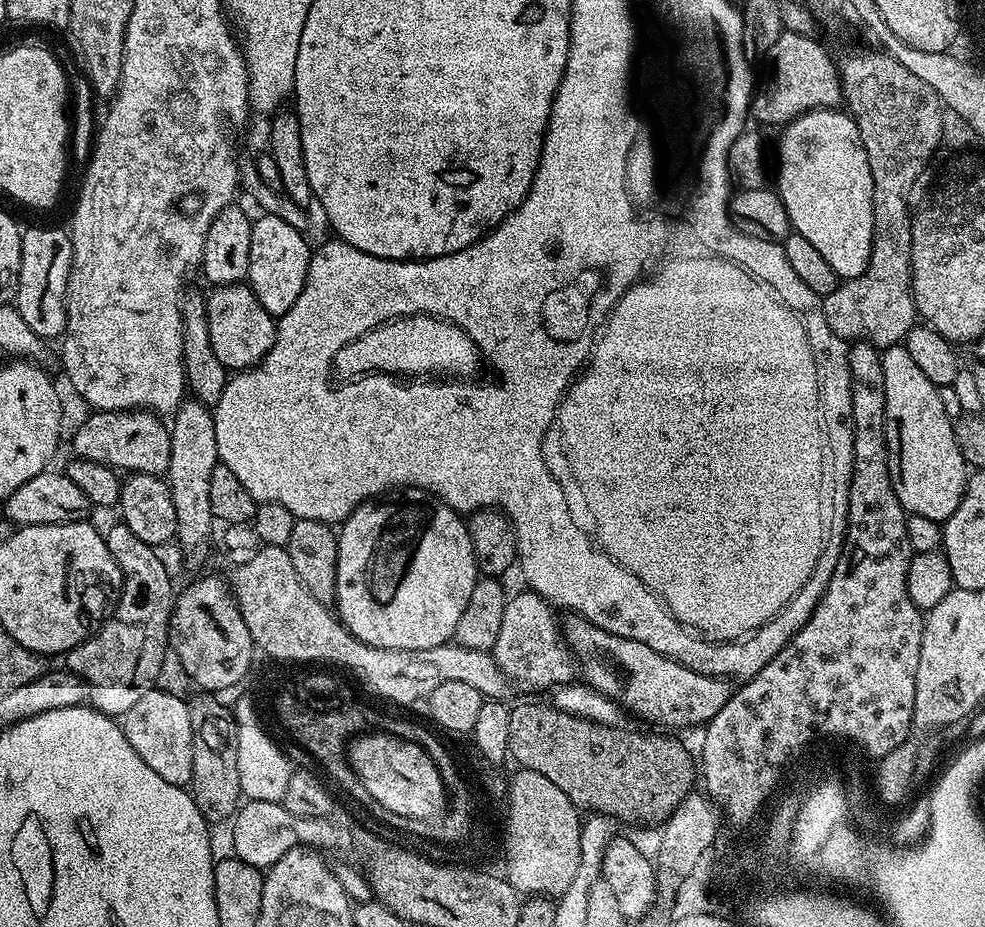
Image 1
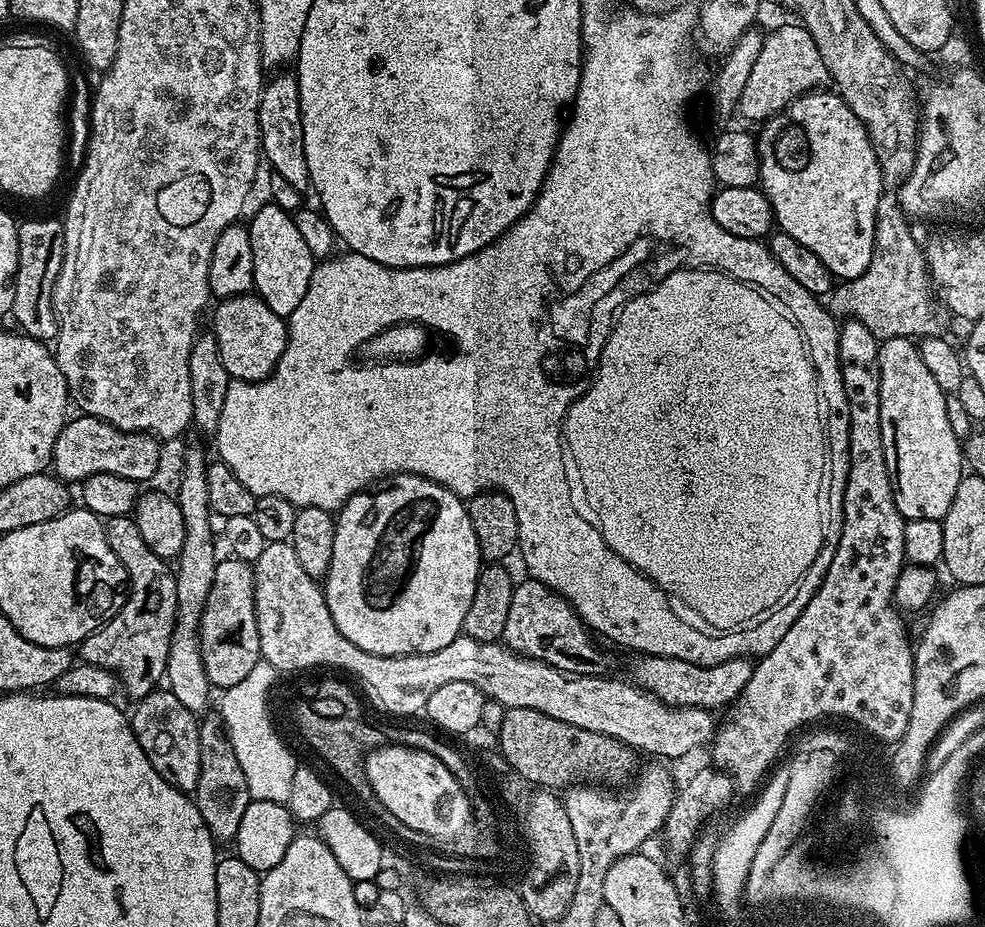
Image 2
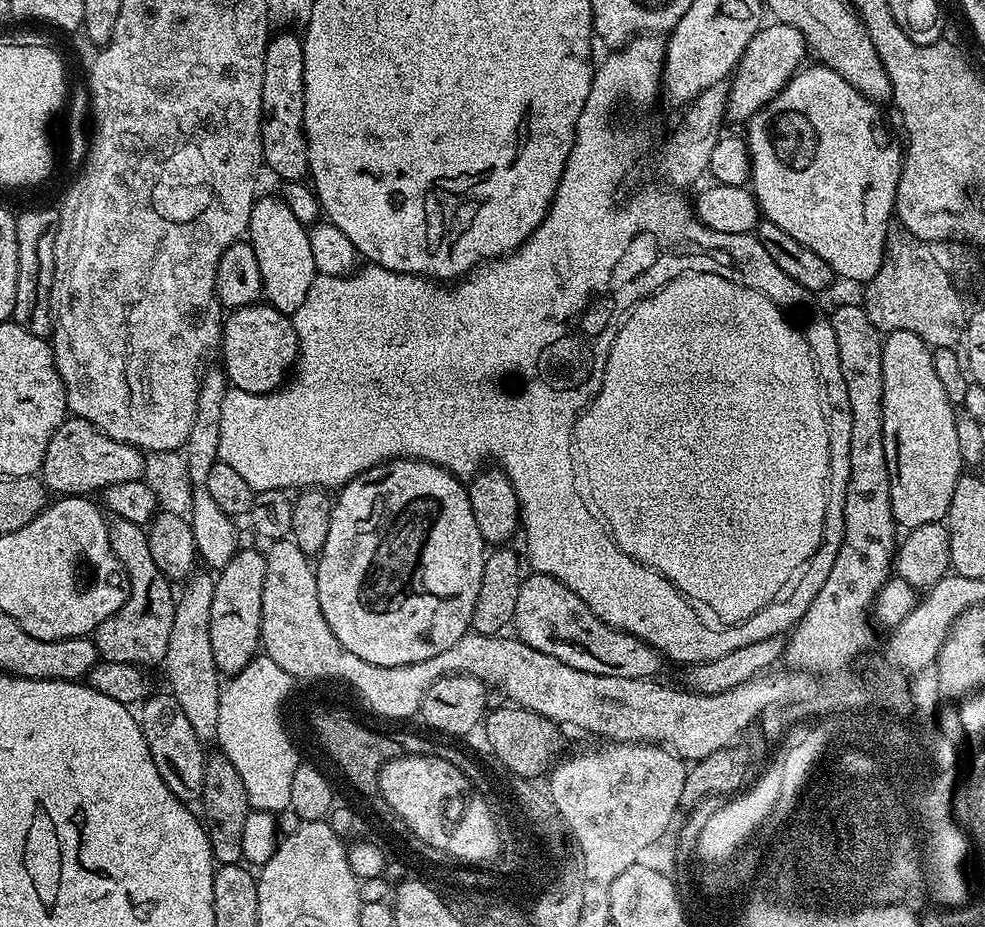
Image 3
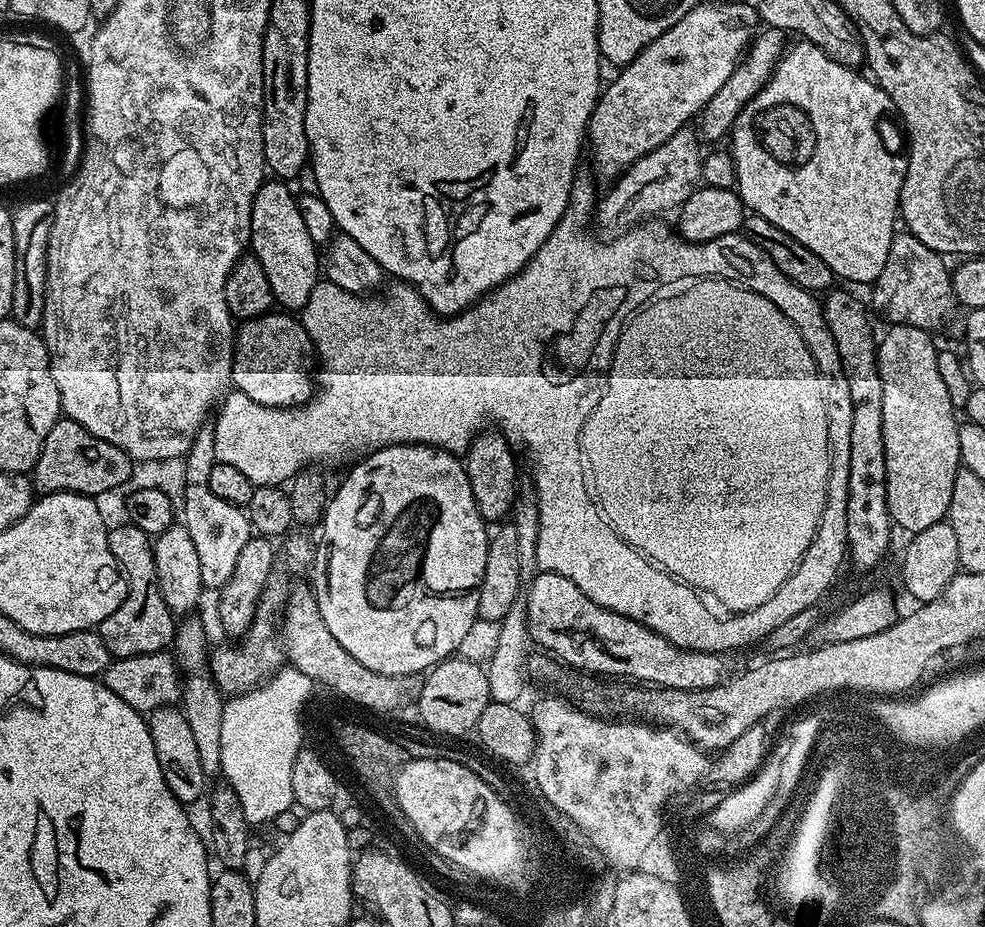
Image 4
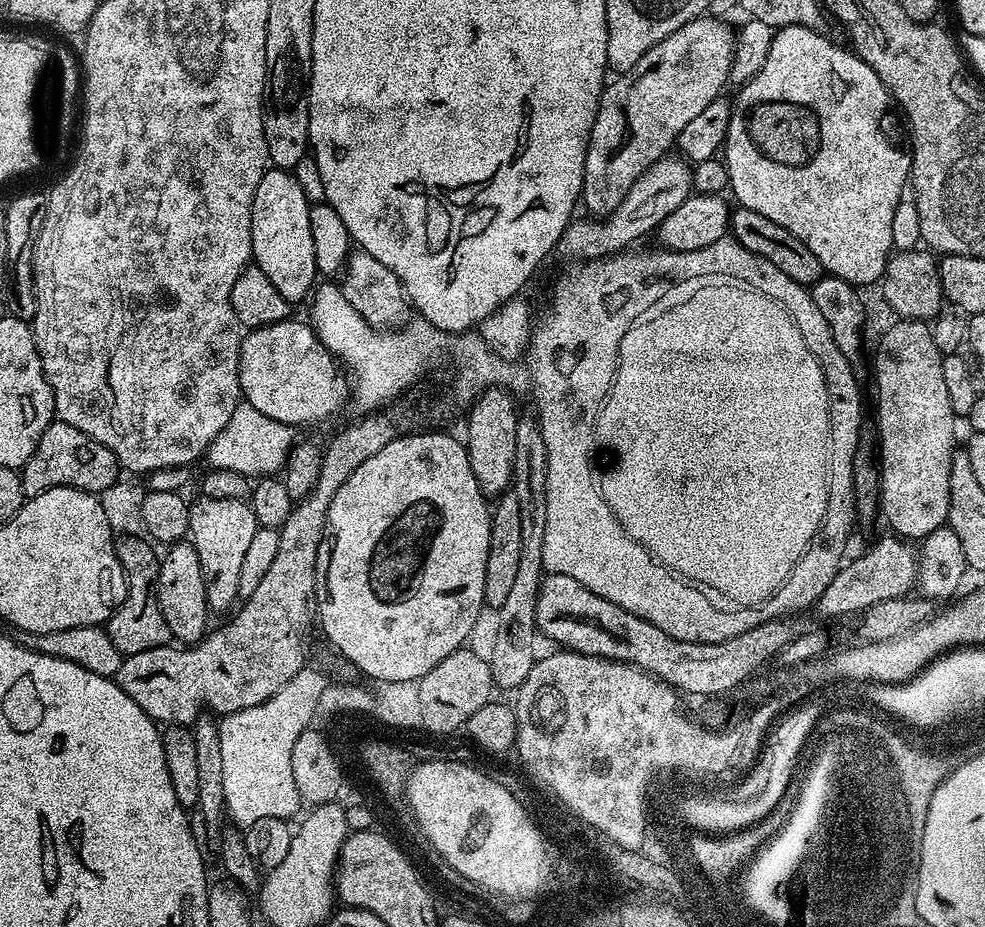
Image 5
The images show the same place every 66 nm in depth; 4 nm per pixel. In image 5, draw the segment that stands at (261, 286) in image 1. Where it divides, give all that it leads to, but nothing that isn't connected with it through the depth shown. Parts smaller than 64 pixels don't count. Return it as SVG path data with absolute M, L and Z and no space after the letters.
M269 167L262 174L262 182L258 182L258 190L254 190L252 260L255 267L270 278L278 294L296 306L304 295L305 299L313 291L318 273L314 262L314 237L310 235L310 199L292 175L291 171Z

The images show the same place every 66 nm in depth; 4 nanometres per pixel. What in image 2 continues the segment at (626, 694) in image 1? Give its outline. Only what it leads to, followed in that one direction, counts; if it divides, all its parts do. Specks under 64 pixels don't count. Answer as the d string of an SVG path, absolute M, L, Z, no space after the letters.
M641 655L636 664L634 683L637 688L654 694L663 704L672 708L707 708L717 710L723 704L731 705L739 700L746 682L750 682L753 661L746 656L730 658L718 666L698 666L694 662L682 662L665 656Z

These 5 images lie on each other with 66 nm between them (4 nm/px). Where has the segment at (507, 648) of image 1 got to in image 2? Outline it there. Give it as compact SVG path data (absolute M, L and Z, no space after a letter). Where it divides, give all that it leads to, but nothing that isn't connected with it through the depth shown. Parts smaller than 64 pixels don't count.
M524 578L516 584L502 640L519 656L541 660L563 672L602 676L609 671L608 656L595 644L597 641L584 619L568 605L567 600L550 590L550 586L531 578Z

